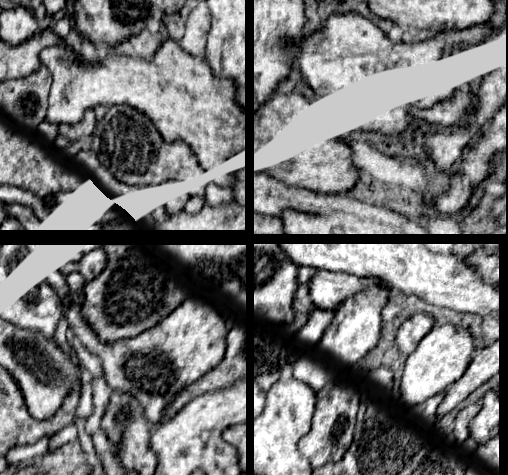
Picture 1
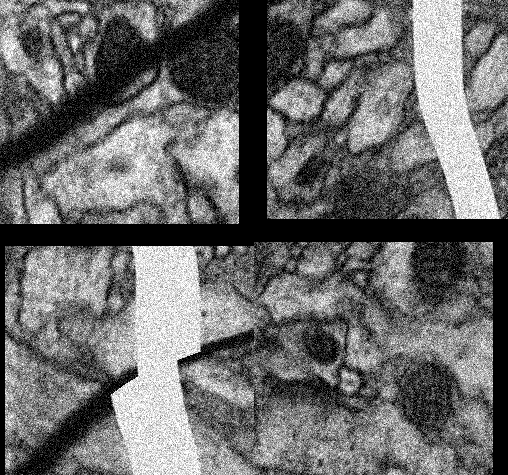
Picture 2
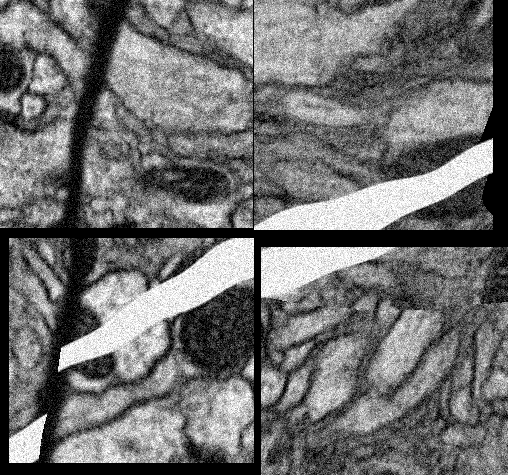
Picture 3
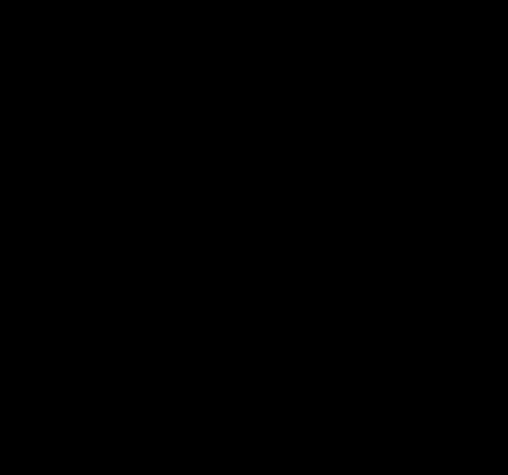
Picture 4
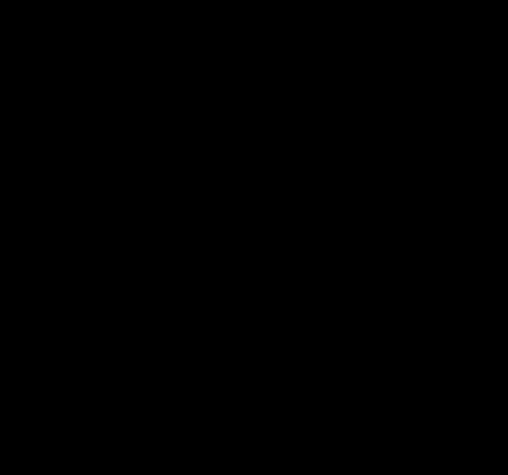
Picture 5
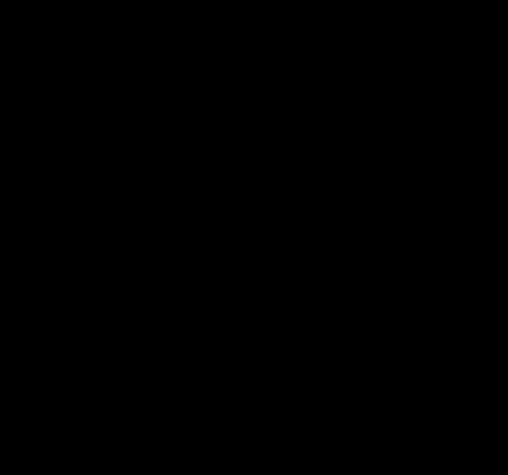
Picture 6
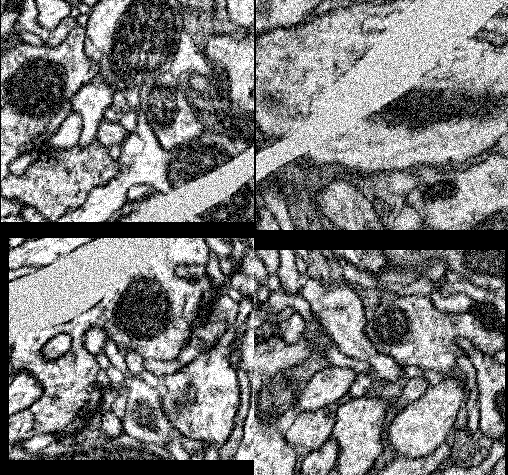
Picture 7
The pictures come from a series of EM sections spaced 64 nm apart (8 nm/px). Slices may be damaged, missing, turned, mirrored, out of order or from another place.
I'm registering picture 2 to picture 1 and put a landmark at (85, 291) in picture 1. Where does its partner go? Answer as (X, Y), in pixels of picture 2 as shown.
(83, 58)

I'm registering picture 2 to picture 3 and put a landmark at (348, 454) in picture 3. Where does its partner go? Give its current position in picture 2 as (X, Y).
(380, 195)

